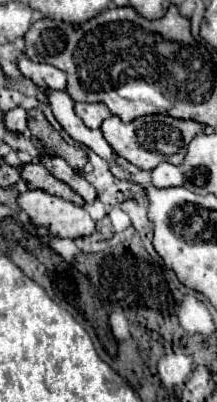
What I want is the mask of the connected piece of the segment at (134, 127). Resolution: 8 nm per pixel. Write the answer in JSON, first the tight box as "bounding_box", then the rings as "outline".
{"bounding_box":[101,115,201,169],"outline":[[[113,115],[103,121],[101,131],[105,131],[107,143],[125,157],[129,163],[133,163],[139,169],[153,169],[161,161],[169,161],[173,165],[181,165],[185,157],[185,149],[191,143],[191,139],[201,131],[201,125],[197,121],[185,121],[185,119],[175,119],[169,115],[143,115],[137,117],[131,123],[123,123],[119,119],[113,119]]]}

